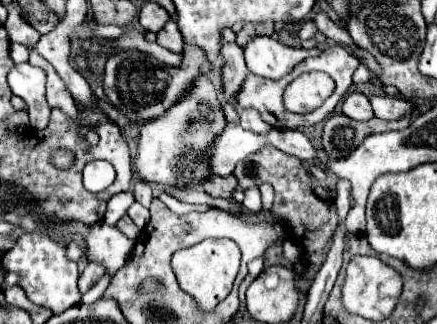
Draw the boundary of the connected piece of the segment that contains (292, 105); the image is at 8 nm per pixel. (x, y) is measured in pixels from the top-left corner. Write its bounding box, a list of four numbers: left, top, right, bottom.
[284,73,334,113]

